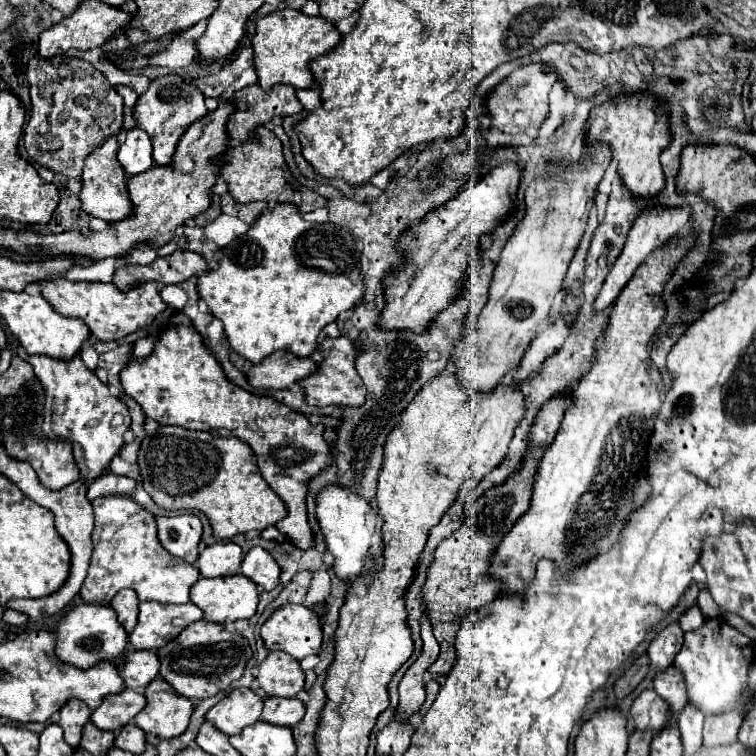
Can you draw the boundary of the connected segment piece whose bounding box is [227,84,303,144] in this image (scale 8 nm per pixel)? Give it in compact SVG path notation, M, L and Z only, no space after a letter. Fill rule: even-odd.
M253 84L253 86L247 86L247 88L239 90L239 92L235 92L233 94L233 102L235 102L237 110L227 120L227 134L239 144L243 144L249 138L253 138L253 132L259 126L271 122L275 116L295 116L295 114L299 114L303 110L301 102L297 100L297 94L295 94L293 86L275 86L269 92L265 92L263 88Z

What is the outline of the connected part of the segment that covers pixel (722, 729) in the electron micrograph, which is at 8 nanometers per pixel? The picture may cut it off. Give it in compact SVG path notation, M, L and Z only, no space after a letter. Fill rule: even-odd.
M729 712L729 716L707 716L703 728L703 746L711 748L735 742L741 722L743 716L737 716L737 712Z

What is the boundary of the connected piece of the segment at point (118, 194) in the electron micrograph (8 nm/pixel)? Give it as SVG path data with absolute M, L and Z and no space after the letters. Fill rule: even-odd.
M113 138L113 140L107 140L101 148L97 148L97 152L91 152L85 160L85 168L81 176L81 182L83 182L83 190L79 194L81 208L89 216L101 218L107 222L119 222L133 214L133 202L127 192L127 174L117 160L117 148L119 148L119 142L117 138Z

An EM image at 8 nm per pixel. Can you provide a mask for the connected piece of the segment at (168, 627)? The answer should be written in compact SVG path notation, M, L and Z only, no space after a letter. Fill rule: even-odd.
M141 602L139 620L129 636L129 642L131 646L163 646L175 640L191 622L201 618L201 608L191 602L179 606Z

